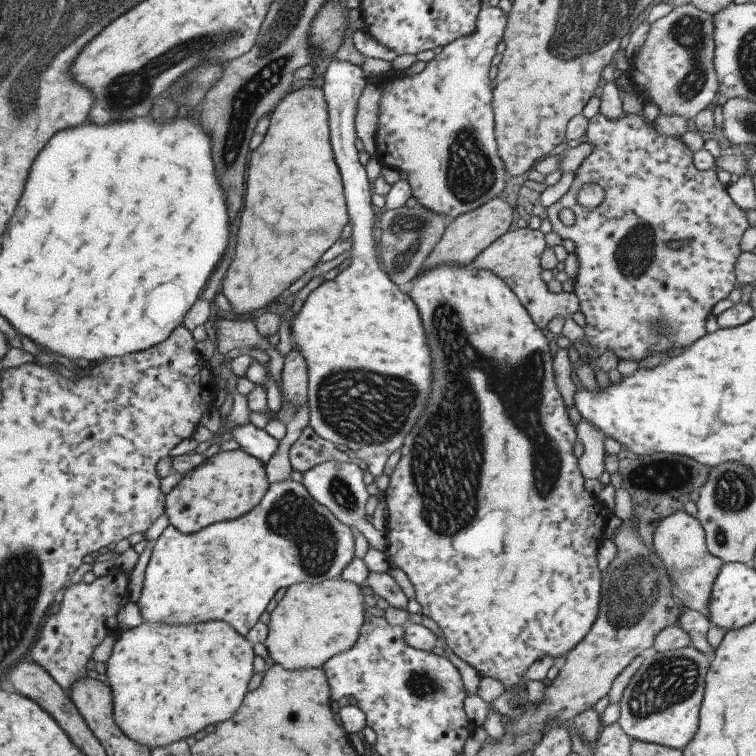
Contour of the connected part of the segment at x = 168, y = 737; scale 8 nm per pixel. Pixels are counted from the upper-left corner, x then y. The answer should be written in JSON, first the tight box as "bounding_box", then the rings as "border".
{"bounding_box":[105,622,253,750],"border":[[[143,622],[125,629],[115,639],[111,656],[105,662],[105,678],[113,698],[115,726],[131,740],[150,750],[193,736],[207,725],[231,718],[241,706],[253,673],[253,644],[223,622],[205,622],[191,626],[163,626]]]}

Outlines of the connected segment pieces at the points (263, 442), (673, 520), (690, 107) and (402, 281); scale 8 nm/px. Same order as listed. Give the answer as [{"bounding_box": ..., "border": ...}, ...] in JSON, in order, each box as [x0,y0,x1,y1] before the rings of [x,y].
[{"bounding_box":[228,422,277,464],"border":[[[249,422],[243,426],[235,426],[228,432],[232,440],[237,442],[240,450],[257,458],[259,462],[265,464],[275,454],[277,441],[268,436],[264,430],[254,428]]]},{"bounding_box":[652,511,723,616],"border":[[[676,511],[657,522],[653,530],[652,548],[661,560],[667,577],[672,578],[671,596],[675,596],[683,607],[707,616],[707,604],[711,596],[711,586],[723,562],[712,556],[705,546],[705,534],[699,522],[686,512]]]},{"bounding_box":[629,4,717,120],"border":[[[683,4],[673,8],[669,14],[655,20],[649,26],[645,43],[637,52],[636,59],[630,62],[629,69],[629,88],[633,90],[635,96],[641,100],[653,102],[659,110],[659,114],[675,114],[694,120],[696,114],[712,106],[717,98],[717,76],[713,70],[713,16],[697,10],[690,4]]]},{"bounding_box":[379,204,448,293],"border":[[[421,204],[413,206],[413,208],[399,208],[398,210],[385,210],[381,214],[379,220],[379,265],[383,272],[387,272],[389,280],[395,282],[395,286],[399,286],[401,292],[409,293],[411,289],[410,281],[418,274],[431,250],[435,248],[435,244],[439,242],[441,235],[445,230],[448,218],[435,214],[427,208],[423,208]]]}]

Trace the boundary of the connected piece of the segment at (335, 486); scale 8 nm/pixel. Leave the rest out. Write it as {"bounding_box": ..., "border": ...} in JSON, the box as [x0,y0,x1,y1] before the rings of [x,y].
{"bounding_box":[301,460,387,553],"border":[[[325,460],[321,464],[315,464],[313,468],[305,470],[301,474],[302,484],[307,494],[323,504],[341,524],[349,526],[351,530],[361,532],[368,541],[370,547],[377,552],[384,553],[387,550],[387,540],[383,531],[375,530],[372,524],[365,520],[364,506],[368,498],[365,484],[363,484],[363,472],[357,464],[350,461],[338,462],[337,460]]]}

